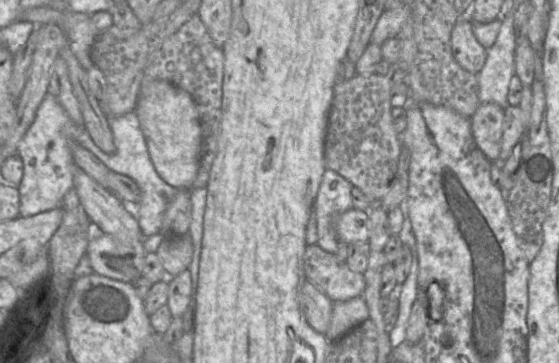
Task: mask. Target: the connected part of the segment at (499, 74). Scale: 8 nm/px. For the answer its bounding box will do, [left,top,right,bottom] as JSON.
[478,16,517,109]

